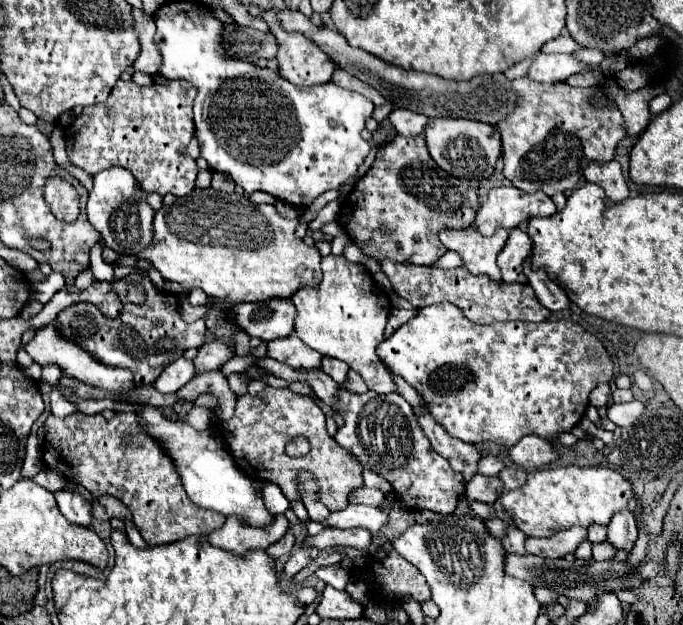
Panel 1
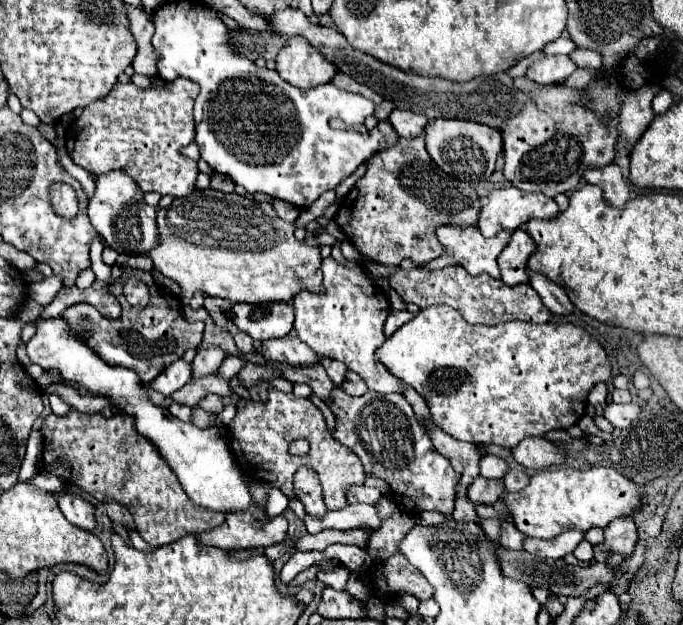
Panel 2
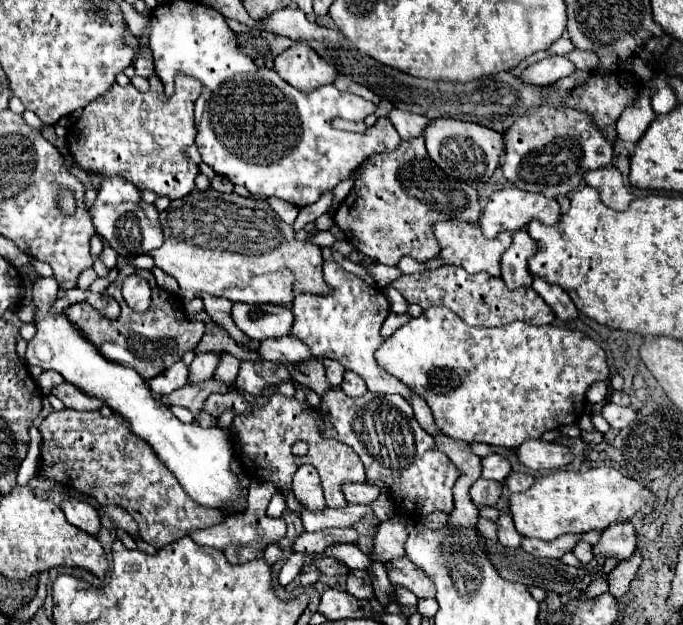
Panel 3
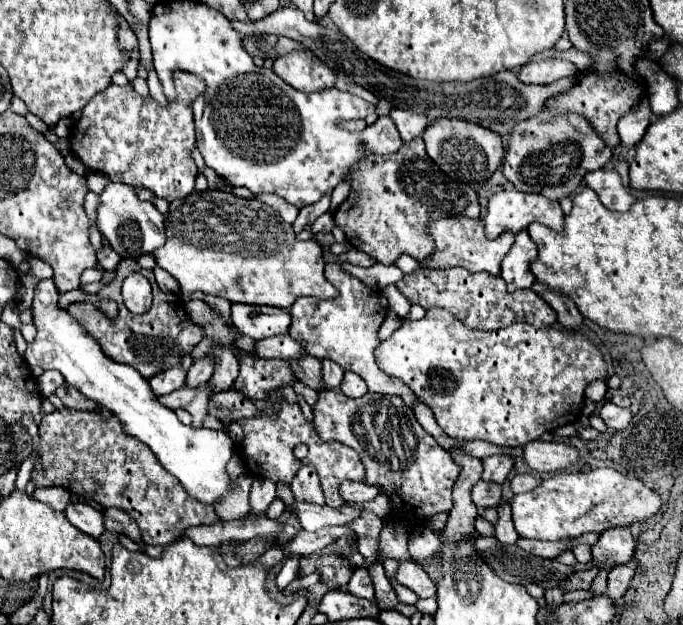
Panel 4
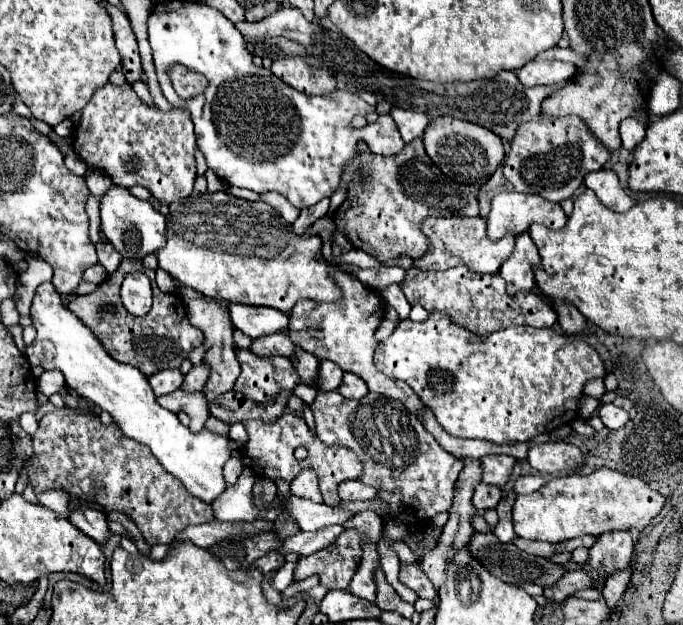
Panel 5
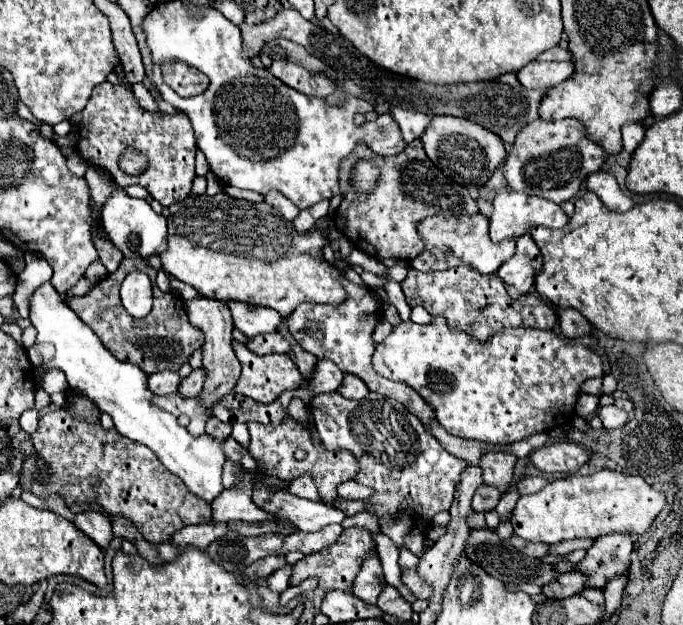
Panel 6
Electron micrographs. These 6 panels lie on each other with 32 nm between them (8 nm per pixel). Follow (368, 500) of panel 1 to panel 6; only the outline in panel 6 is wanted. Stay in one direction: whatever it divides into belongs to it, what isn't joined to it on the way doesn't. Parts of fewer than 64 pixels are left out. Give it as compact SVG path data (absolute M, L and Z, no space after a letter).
M356 480L340 484L340 488L338 488L338 496L344 498L344 500L368 500L372 494L374 494L372 488L362 486Z

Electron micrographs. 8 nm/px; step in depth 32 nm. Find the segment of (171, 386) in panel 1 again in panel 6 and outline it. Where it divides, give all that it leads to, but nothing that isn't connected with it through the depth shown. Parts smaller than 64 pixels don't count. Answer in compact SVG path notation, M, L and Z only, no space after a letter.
M164 370L164 372L156 372L148 378L148 386L154 394L172 394L178 390L182 382L182 376L178 372L172 372L172 370Z

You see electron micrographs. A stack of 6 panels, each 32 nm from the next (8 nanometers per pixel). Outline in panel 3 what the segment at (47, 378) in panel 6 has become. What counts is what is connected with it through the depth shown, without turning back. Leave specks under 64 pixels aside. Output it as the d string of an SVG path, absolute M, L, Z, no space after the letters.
M54 370L42 372L42 374L40 374L40 378L38 378L38 386L40 386L42 394L50 394L50 390L52 390L54 386L62 384L62 382L64 382L64 378L62 378L58 372L54 372Z

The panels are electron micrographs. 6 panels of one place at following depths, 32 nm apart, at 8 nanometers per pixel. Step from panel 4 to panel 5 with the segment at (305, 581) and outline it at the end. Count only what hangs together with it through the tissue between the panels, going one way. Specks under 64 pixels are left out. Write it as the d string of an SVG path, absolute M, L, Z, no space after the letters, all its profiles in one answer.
M310 576L310 578L304 578L304 580L300 580L300 582L294 582L292 586L288 586L288 590L284 590L282 594L284 594L284 598L286 596L292 596L292 594L296 594L296 592L308 592L312 586L316 586L318 584L318 576Z

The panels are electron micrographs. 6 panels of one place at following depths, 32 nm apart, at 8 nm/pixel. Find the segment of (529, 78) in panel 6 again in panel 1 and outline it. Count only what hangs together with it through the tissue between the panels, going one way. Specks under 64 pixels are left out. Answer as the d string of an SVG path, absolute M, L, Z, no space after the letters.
M538 54L530 68L528 68L528 78L536 82L564 82L572 74L588 70L584 62L576 60L574 54Z

